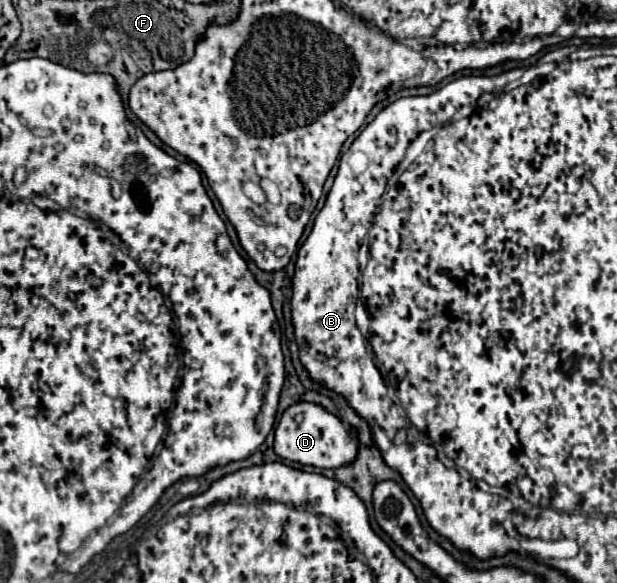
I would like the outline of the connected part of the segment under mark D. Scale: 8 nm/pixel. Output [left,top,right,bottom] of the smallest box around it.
[274,401,358,469]

